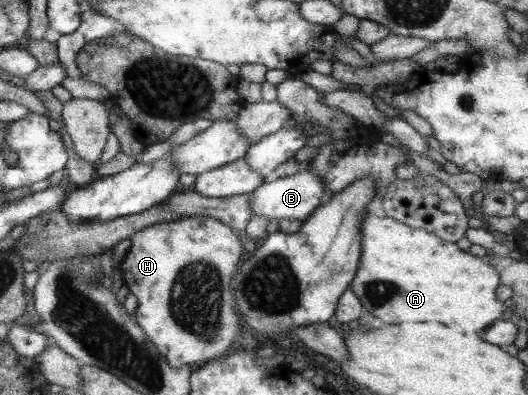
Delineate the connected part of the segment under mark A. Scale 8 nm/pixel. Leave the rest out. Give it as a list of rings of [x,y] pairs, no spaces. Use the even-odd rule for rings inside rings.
[[[367,213],[361,222],[362,256],[349,288],[361,300],[362,311],[371,312],[372,316],[383,320],[381,324],[441,324],[455,334],[471,334],[471,338],[478,338],[479,332],[497,321],[506,310],[505,303],[495,300],[495,288],[500,284],[500,276],[487,260],[461,252],[454,242],[443,241],[426,230],[411,228],[391,217],[379,218]]]

